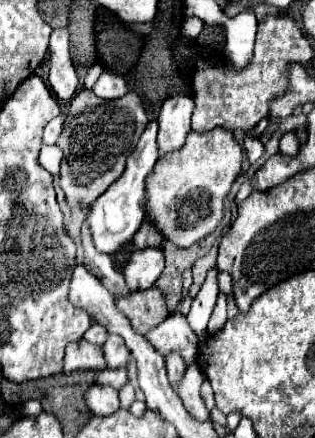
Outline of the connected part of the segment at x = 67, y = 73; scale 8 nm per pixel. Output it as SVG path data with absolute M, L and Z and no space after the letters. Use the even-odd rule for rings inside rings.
M55 29L51 33L49 53L51 53L49 85L61 101L69 101L79 87L79 79L77 79L77 73L69 55L69 31L67 29Z

